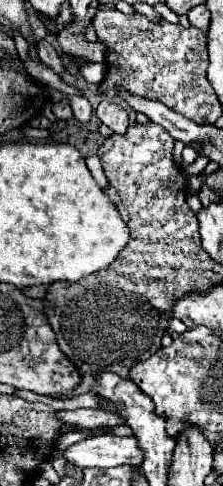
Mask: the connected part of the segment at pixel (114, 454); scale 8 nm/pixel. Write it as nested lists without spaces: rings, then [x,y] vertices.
[[[99,434],[87,440],[81,440],[65,450],[67,462],[73,462],[79,468],[113,468],[113,466],[141,466],[143,450],[137,444],[135,436],[113,436]]]

